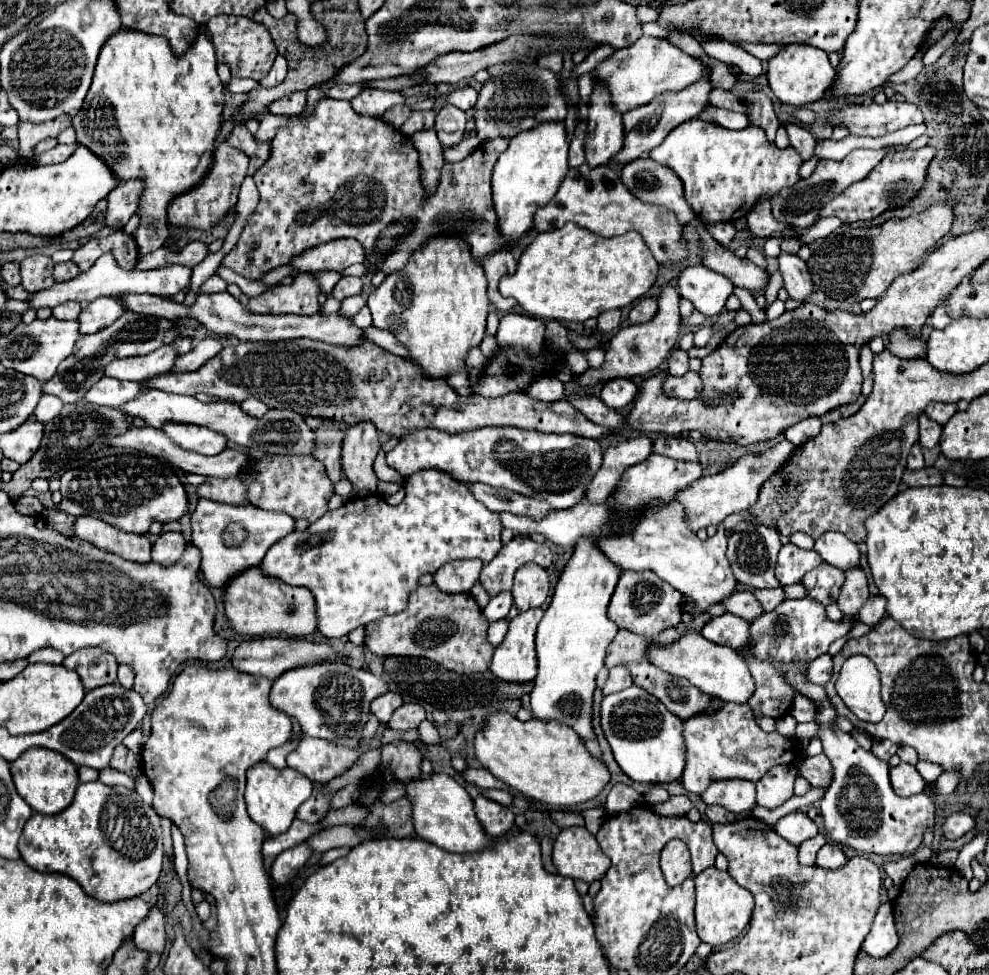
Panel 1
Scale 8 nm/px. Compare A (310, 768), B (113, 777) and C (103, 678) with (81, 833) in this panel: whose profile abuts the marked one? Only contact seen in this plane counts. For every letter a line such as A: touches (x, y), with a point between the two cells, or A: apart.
A: apart
B: touches (116, 786)
C: apart

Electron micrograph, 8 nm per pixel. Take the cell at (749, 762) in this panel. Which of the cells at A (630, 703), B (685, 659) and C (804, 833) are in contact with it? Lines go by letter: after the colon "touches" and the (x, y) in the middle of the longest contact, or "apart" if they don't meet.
A: touches (685, 748)
B: touches (735, 702)
C: apart

